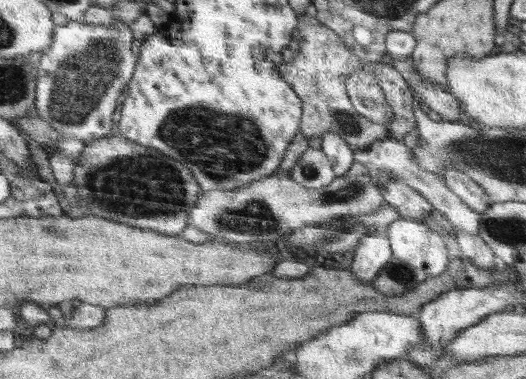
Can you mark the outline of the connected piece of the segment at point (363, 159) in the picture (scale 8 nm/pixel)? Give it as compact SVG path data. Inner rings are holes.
M376 140L369 144L368 147L363 147L362 149L354 151L354 159L367 167L369 176L379 170L390 170L390 172L395 175L394 179L405 182L405 185L417 191L423 199L429 200L429 205L433 206L433 209L443 213L443 215L447 217L449 223L453 225L455 231L459 230L474 235L478 234L478 230L481 228L480 214L474 212L469 206L463 203L463 200L459 199L454 193L451 193L444 184L444 180L437 178L432 172L421 168L412 149L408 148L403 140Z

